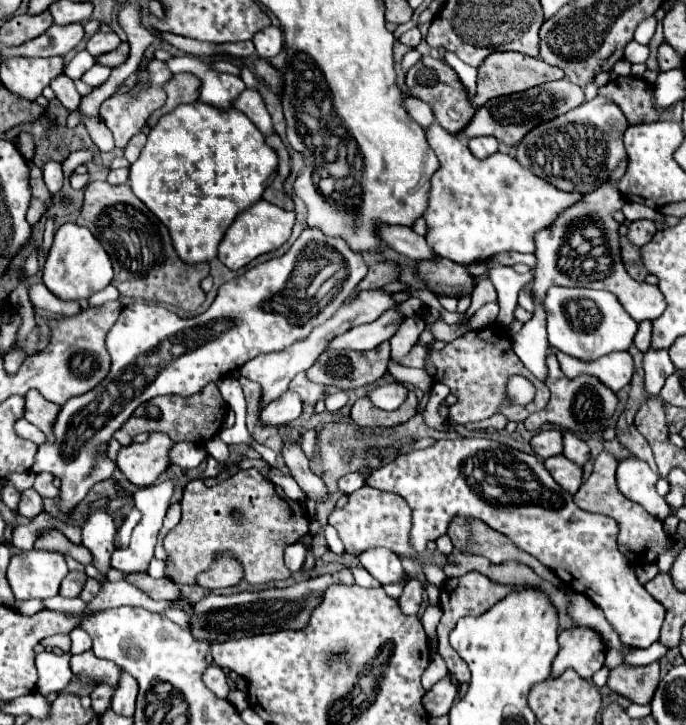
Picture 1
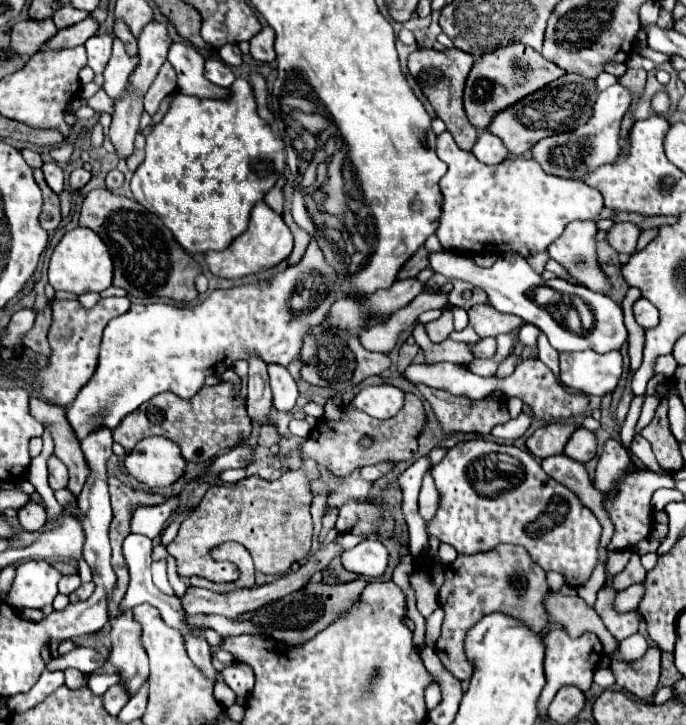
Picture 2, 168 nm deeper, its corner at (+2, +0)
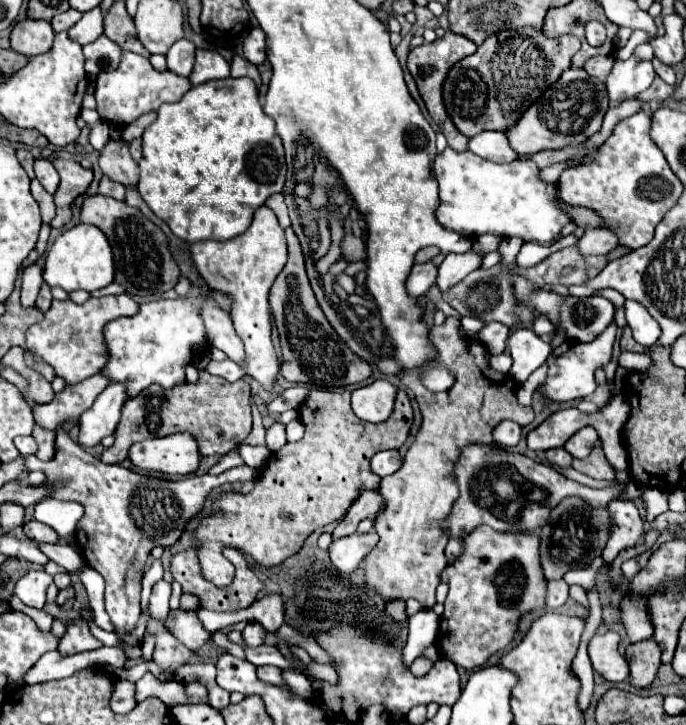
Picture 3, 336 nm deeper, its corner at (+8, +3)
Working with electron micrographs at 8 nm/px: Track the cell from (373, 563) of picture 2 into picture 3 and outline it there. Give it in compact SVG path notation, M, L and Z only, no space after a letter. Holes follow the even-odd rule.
M356 532L346 538L334 540L330 546L330 560L340 572L352 574L364 562L364 558L370 554L370 550L376 546L376 542L378 542L376 532L368 532L368 534Z

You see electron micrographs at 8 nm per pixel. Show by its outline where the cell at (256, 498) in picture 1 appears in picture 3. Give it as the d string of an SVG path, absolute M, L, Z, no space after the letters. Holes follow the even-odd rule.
M312 390L300 406L300 420L306 428L304 438L284 444L280 452L272 452L272 458L264 468L264 476L258 478L252 492L240 494L230 490L216 496L216 512L204 516L194 532L194 538L198 540L196 550L188 548L172 558L174 580L182 584L184 592L196 594L202 608L214 612L236 612L240 608L248 608L256 600L262 584L250 570L242 552L260 564L276 566L298 554L310 532L342 518L362 490L378 488L380 478L370 472L370 458L380 450L394 450L406 442L414 412L408 394L398 390L392 416L382 424L366 424L356 420L350 408L348 390ZM222 552L236 566L236 576L234 566L222 556Z

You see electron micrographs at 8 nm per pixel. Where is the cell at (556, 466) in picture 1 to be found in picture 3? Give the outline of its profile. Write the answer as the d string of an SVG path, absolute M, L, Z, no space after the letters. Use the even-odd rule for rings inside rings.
M552 448L546 452L546 460L550 464L556 464L560 468L570 468L572 466L572 456L564 448Z

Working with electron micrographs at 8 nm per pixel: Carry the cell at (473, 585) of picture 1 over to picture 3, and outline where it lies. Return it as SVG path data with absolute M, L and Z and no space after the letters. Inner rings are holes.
M478 526L470 536L464 538L462 554L452 564L448 564L440 574L440 582L446 582L450 588L448 598L444 602L444 612L440 616L440 630L436 638L436 646L442 658L466 670L480 668L492 654L512 644L518 632L520 618L524 614L546 608L548 580L542 572L538 552L538 532L496 532L490 526Z

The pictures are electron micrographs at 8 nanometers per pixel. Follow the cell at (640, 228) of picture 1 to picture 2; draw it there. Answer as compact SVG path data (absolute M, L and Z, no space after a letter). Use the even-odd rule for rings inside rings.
M616 223L608 231L608 243L618 253L632 255L636 251L638 237L640 237L640 229L636 225L632 225L632 223Z

